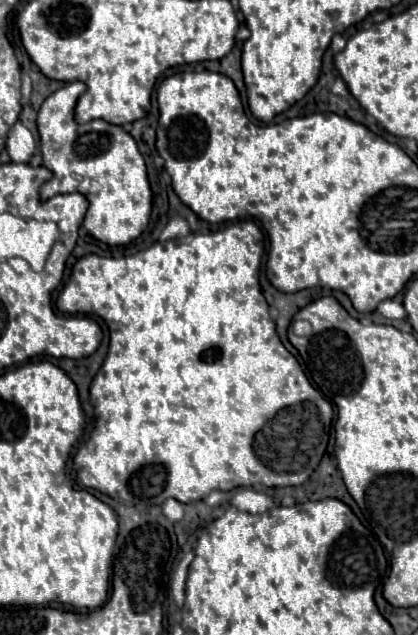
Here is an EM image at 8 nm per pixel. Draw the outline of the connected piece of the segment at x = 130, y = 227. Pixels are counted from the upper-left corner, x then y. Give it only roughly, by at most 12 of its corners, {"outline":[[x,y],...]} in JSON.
{"outline":[[84,82],[38,112],[44,166],[90,202],[86,230],[128,244],[150,220],[136,140],[106,120],[76,122]]}

